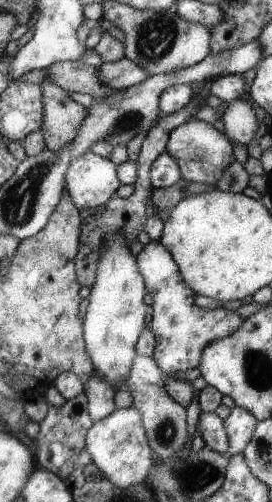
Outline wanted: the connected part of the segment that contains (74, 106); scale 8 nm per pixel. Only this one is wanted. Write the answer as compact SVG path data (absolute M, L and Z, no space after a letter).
M50 80L43 82L45 113L40 129L46 137L46 145L60 154L76 138L81 124L88 114L88 107L73 101L67 90Z

